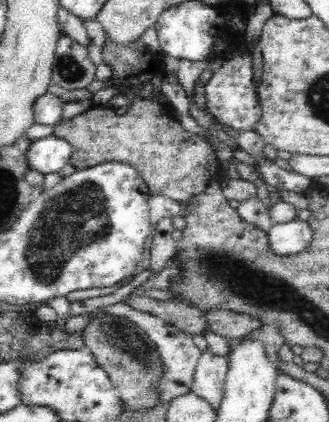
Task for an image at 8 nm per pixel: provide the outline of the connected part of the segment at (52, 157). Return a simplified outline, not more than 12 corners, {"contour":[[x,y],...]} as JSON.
{"contour":[[55,134],[32,140],[28,167],[47,175],[69,163],[71,144]]}

